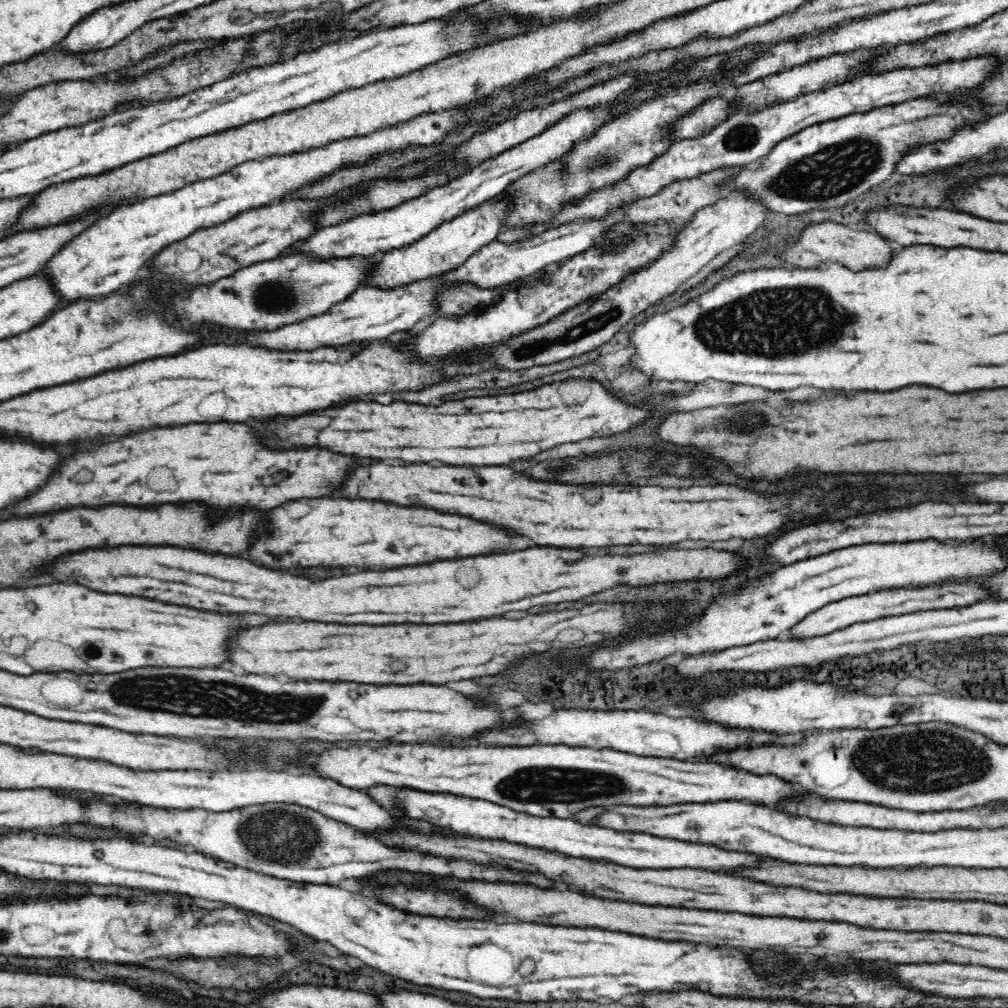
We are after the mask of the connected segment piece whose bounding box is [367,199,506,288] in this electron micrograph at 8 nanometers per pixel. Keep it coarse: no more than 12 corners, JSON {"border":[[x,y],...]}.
{"border":[[490,199],[382,253],[367,286],[394,288],[458,268],[506,218]]}

